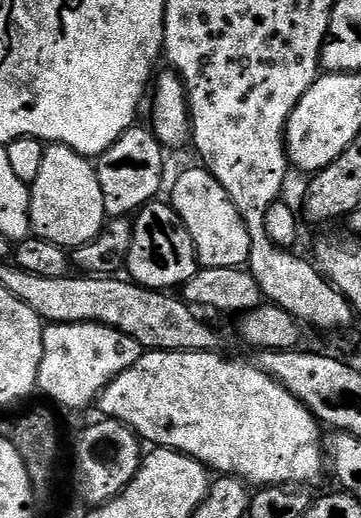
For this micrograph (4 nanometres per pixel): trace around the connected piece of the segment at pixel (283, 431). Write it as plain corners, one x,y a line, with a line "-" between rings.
146,351
143,352
142,358
135,363
128,371
124,371
112,383
108,383
108,387
99,396
96,402
96,409
99,409
103,418
111,421
121,421
122,424
134,430
143,442
149,443
154,447
163,449
174,449
177,453
188,455
192,459
196,459
201,465
205,465
207,469
218,475
228,477
239,477
241,481
245,481
254,487
269,487
272,485
280,485
283,487
310,487
310,484
317,479
322,473
322,465
324,469
324,436
320,423
308,411
308,407
304,407
304,403
300,403
300,399
296,399
296,395
292,395
284,386
276,379
272,379
258,368
257,364
246,361
233,361
230,357
221,357
221,352
212,353
167,353
165,351

